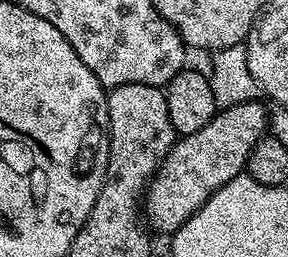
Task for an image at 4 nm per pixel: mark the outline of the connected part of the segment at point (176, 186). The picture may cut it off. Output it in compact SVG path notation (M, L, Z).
M250 100L245 104L234 104L232 108L216 111L209 126L201 126L201 130L197 130L197 134L179 136L169 150L169 154L159 163L155 176L147 186L145 199L141 205L146 223L152 229L155 227L159 232L174 234L194 212L201 210L201 206L205 206L205 202L213 193L221 190L221 186L225 186L225 182L241 175L246 169L249 154L253 154L253 146L257 146L257 142L268 135L268 132L268 109L265 110L259 105L259 102Z

